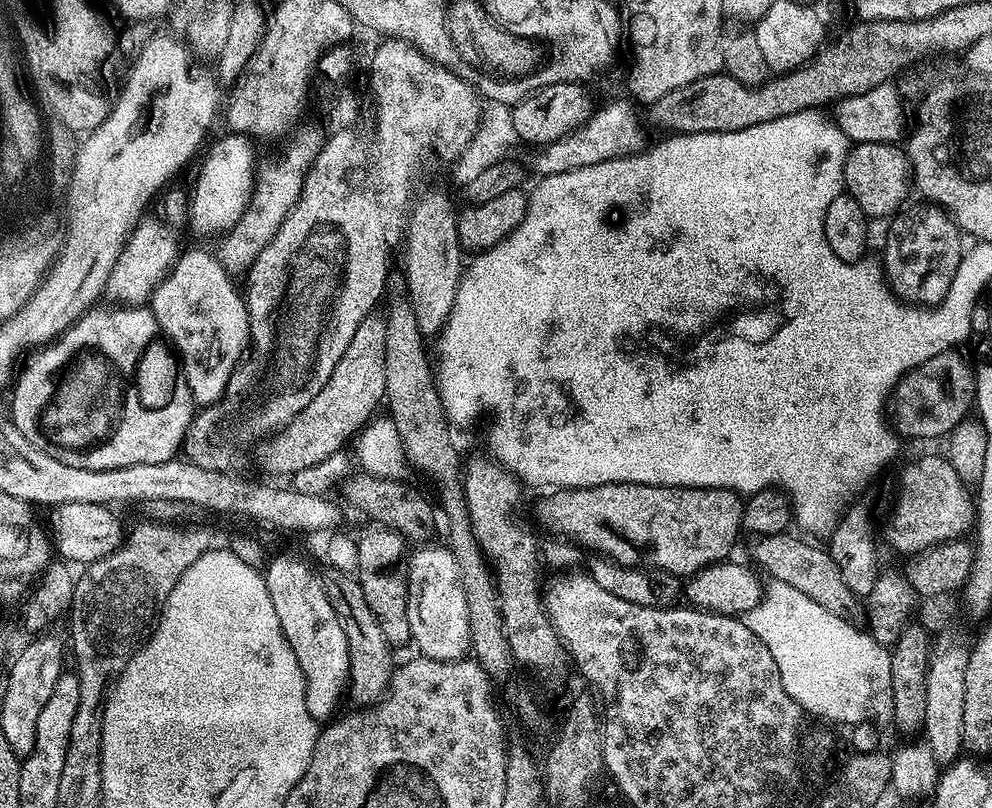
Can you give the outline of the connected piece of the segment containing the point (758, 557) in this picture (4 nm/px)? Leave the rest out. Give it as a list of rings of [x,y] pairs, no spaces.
[[[779,532],[774,535],[757,536],[751,542],[752,544],[752,561],[762,572],[763,570],[768,572],[773,578],[773,581],[777,583],[788,585],[792,588],[796,588],[803,594],[806,594],[808,598],[812,598],[816,604],[820,604],[822,608],[836,613],[838,615],[850,616],[858,603],[857,597],[845,586],[845,582],[841,577],[840,570],[836,566],[836,562],[830,556],[827,549],[822,549],[796,537],[792,532]]]

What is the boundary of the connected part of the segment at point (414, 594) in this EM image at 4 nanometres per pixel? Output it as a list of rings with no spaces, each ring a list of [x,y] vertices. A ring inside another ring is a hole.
[[[425,543],[407,561],[406,587],[410,593],[408,598],[408,617],[412,631],[411,643],[420,647],[419,655],[429,660],[462,660],[469,655],[470,642],[470,614],[466,610],[466,590],[460,576],[460,566],[454,554],[443,544]]]

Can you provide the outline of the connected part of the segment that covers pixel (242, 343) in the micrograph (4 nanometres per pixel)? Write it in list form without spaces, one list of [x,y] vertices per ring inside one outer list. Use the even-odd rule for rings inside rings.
[[[196,248],[193,252],[181,251],[172,271],[152,292],[154,318],[167,343],[178,353],[183,378],[193,401],[200,406],[215,405],[224,395],[230,374],[250,343],[248,305],[231,279],[235,280],[217,257],[215,260]]]

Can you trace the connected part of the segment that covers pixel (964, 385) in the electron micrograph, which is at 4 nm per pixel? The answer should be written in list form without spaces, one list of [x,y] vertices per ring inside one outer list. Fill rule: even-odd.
[[[948,349],[939,358],[927,360],[918,370],[900,377],[894,389],[894,404],[896,400],[896,412],[900,417],[897,418],[895,427],[898,432],[900,427],[901,437],[913,436],[916,440],[932,440],[935,436],[944,438],[952,433],[960,422],[970,416],[976,399],[976,373],[973,365],[968,365],[958,353],[959,351]]]

